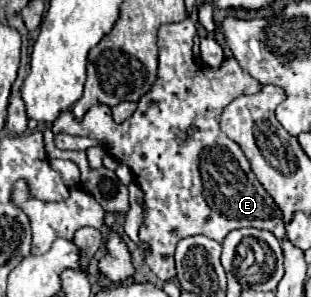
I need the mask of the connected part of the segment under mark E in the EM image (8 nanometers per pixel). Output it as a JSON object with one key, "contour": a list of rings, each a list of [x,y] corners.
{"contour":[[[184,18],[182,22],[164,24],[158,30],[158,46],[160,46],[160,64],[158,64],[158,78],[150,92],[138,100],[136,112],[116,124],[112,118],[112,110],[106,104],[96,104],[86,112],[82,120],[74,120],[72,110],[62,112],[58,120],[52,124],[54,134],[76,134],[76,136],[88,136],[104,144],[106,152],[126,164],[134,172],[134,182],[144,192],[144,204],[146,204],[146,218],[140,228],[140,238],[150,244],[150,254],[146,256],[146,264],[160,280],[172,280],[176,276],[174,270],[174,248],[178,240],[194,234],[204,234],[216,242],[222,242],[224,236],[230,230],[236,228],[260,228],[272,232],[278,240],[286,236],[282,212],[276,208],[272,196],[262,188],[254,172],[250,170],[250,162],[246,160],[240,146],[230,140],[220,130],[220,114],[226,108],[230,100],[242,94],[252,95],[261,90],[262,85],[248,72],[240,68],[240,64],[234,58],[224,58],[220,68],[210,68],[204,64],[198,64],[194,60],[192,50],[192,38],[196,35],[196,24],[190,18]]]}

